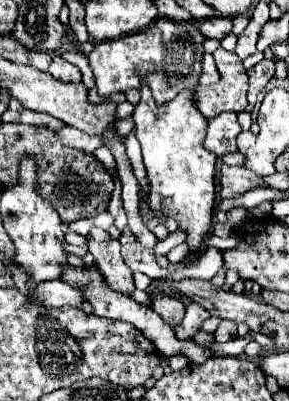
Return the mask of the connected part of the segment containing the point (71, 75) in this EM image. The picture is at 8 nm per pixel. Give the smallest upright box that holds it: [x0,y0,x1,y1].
[49,57,81,83]

